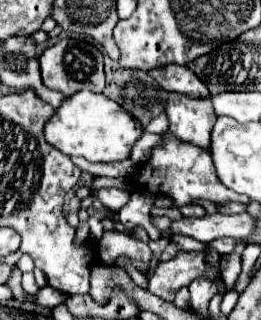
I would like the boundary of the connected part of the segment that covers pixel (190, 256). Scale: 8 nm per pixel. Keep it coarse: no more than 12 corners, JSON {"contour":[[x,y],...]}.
{"contour":[[205,250],[160,262],[148,290],[166,302],[206,274]]}

